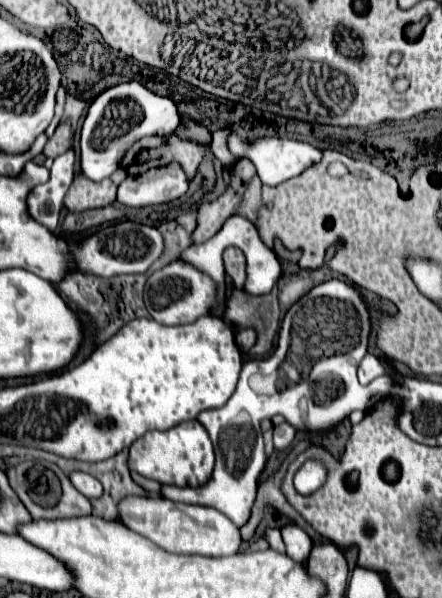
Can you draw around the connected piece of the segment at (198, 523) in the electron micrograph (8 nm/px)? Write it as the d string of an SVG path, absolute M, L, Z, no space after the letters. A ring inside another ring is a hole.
M126 497L120 503L118 515L128 529L144 535L170 553L224 557L238 553L242 543L240 529L226 515L212 507L176 503L164 497Z

